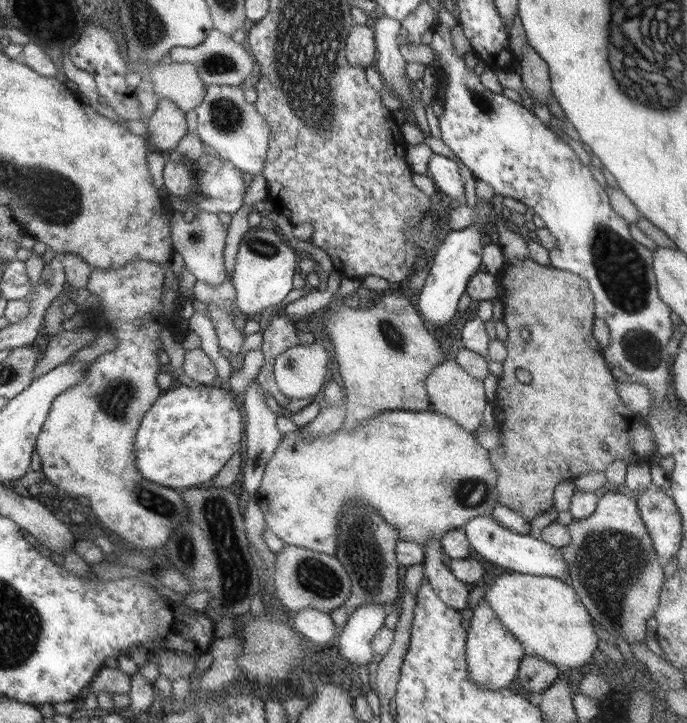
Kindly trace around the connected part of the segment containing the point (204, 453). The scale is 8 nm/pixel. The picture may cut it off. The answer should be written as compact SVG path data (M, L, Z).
M175 385L154 401L138 427L135 436L137 471L146 480L177 492L208 482L241 451L240 442L243 442L244 432L243 415L238 398L230 392L212 386L200 386L194 389Z

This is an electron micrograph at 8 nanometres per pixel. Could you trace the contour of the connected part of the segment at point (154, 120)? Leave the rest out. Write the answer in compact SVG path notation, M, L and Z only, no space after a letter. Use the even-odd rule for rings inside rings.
M160 99L152 117L146 122L148 134L145 135L148 146L153 146L156 152L167 154L172 152L177 144L187 135L188 124L186 123L186 114L177 107L176 103L168 99Z

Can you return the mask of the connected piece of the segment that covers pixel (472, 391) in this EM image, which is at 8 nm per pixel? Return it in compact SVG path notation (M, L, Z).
M456 361L436 365L426 380L426 390L437 413L448 416L469 433L474 433L482 426L487 402L484 384L469 376Z

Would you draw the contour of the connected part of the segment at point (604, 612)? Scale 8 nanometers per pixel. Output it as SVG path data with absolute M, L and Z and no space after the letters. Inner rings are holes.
M604 490L600 492L596 510L582 520L572 521L568 526L571 541L559 551L567 564L568 583L584 603L590 616L600 628L616 639L625 640L630 646L644 642L649 634L646 620L655 615L659 596L664 584L664 569L658 563L658 554L642 520L634 496Z

